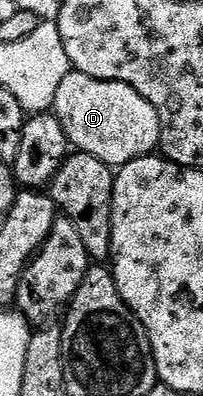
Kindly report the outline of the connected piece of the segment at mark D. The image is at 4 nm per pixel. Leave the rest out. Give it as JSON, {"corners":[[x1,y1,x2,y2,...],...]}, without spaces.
{"corners":[[72,69,56,93,52,111,60,125,64,125,71,148,104,161,111,169,157,152,162,142,160,117,156,109,152,109,152,105,144,101,136,89,116,81,88,77]]}

